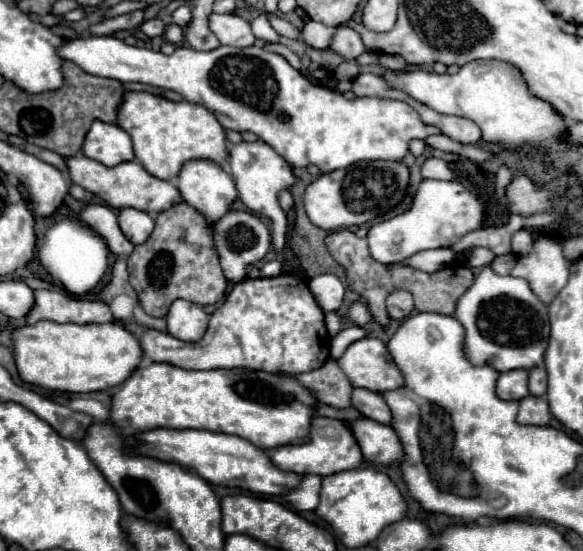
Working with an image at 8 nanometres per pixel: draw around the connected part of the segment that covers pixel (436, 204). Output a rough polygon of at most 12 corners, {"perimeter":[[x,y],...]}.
{"perimeter":[[423,179],[411,207],[369,229],[379,263],[451,247],[483,203],[457,181]]}

